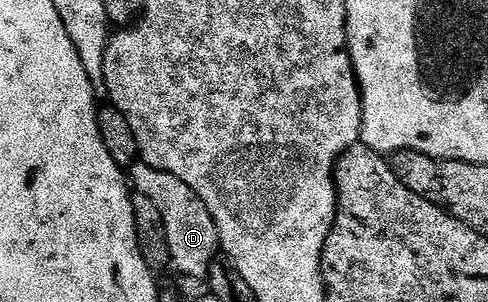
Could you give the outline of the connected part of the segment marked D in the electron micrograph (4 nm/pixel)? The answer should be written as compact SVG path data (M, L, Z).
M141 159L134 162L128 170L128 181L134 193L152 199L152 204L160 211L160 219L164 219L164 235L168 235L168 251L170 264L179 269L186 277L209 278L210 269L216 263L214 256L219 256L218 232L216 223L204 207L200 195L188 187L176 175L168 175L168 171L156 171L156 167L148 167Z

